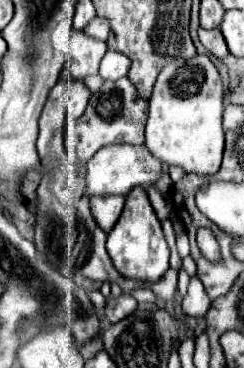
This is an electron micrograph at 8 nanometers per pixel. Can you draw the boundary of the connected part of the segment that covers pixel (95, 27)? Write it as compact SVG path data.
M95 16L83 30L85 30L85 34L89 34L89 36L93 36L93 38L97 38L97 40L107 40L111 26L107 24L107 20Z

